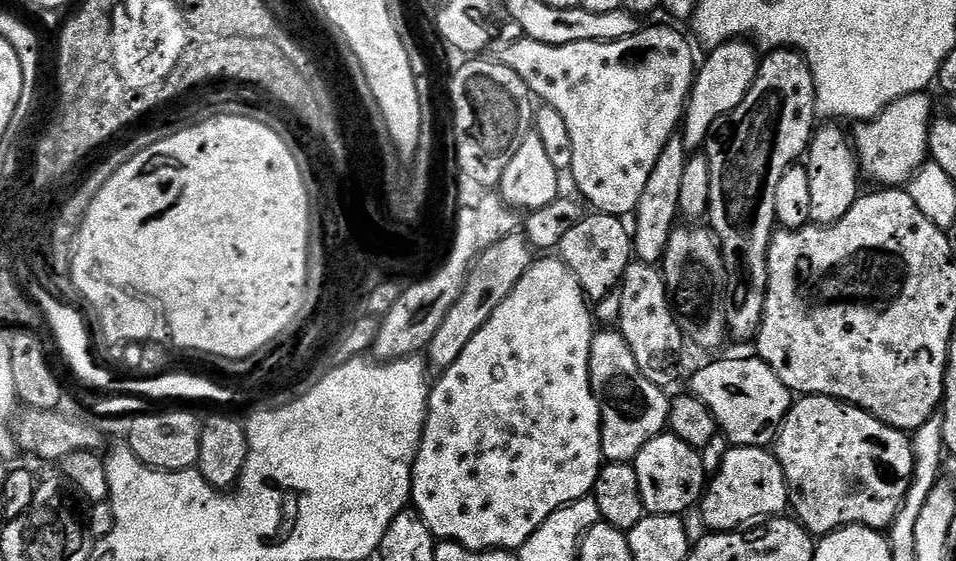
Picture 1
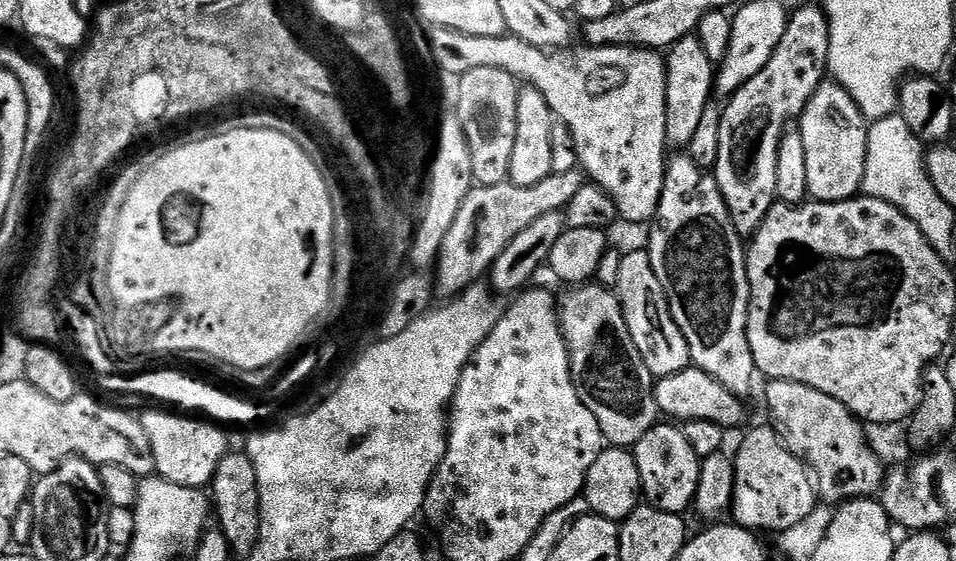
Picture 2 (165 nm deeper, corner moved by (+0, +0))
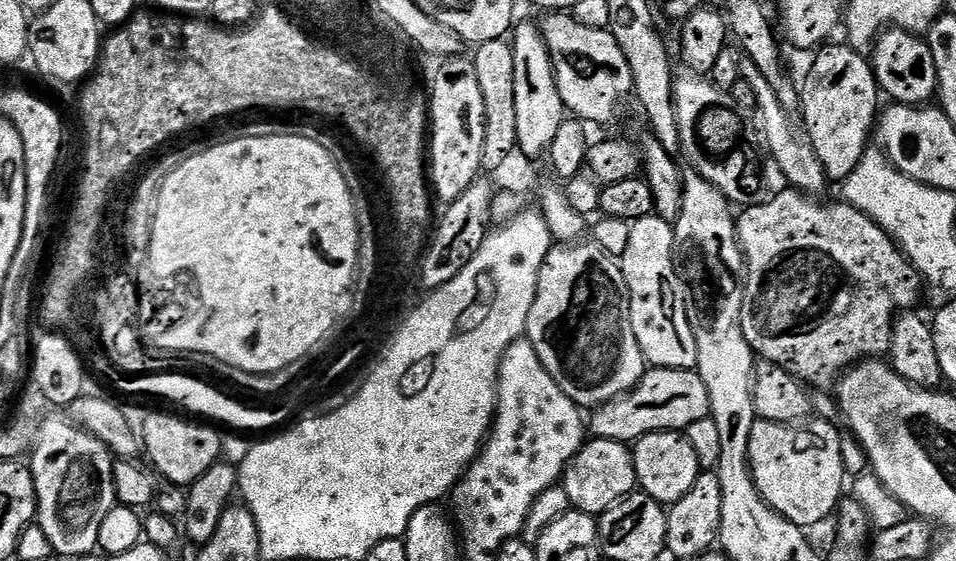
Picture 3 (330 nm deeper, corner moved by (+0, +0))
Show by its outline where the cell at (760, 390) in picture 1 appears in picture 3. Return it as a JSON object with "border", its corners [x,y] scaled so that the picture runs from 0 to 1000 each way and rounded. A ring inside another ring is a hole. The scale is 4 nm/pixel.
{"border":[[[679,654],[661,697],[654,699],[645,713],[639,713],[636,720],[627,722],[618,736],[617,770],[620,779],[629,784],[664,788],[681,770],[711,770],[718,766],[726,752],[742,742],[744,733],[743,702],[738,695],[738,681],[734,681],[731,663],[719,656]]]}

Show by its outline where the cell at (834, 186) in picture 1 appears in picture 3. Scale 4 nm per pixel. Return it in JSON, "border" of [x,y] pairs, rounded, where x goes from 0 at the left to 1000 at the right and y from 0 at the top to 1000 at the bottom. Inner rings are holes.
{"border":[[[866,75],[853,94],[849,116],[841,135],[841,152],[836,152],[837,189],[836,205],[841,205],[840,234],[845,251],[851,260],[851,275],[856,275],[856,289],[860,289],[860,303],[866,312],[867,323],[882,324],[889,310],[893,310],[893,296],[902,289],[902,275],[910,260],[910,244],[918,212],[916,184],[923,176],[923,162],[916,148],[915,125],[909,102],[902,93],[895,93],[886,77],[870,78]]]}

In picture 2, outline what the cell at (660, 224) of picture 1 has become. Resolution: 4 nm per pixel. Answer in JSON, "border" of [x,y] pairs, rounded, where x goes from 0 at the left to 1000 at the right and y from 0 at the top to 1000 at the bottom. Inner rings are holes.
{"border":[[[728,61],[713,68],[709,77],[703,80],[697,93],[697,246],[699,264],[718,260],[722,246],[726,246],[730,223],[734,219],[734,201],[738,198],[738,189],[746,184],[747,152],[749,148],[749,121],[738,93],[735,75]]]}

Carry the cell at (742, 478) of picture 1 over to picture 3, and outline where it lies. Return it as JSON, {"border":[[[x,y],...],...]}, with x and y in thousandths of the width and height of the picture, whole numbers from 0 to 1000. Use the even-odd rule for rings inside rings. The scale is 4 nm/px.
{"border":[[[792,747],[782,797],[782,827],[797,888],[827,934],[842,945],[871,918],[885,877],[879,770],[872,758],[854,747],[832,756]]]}

